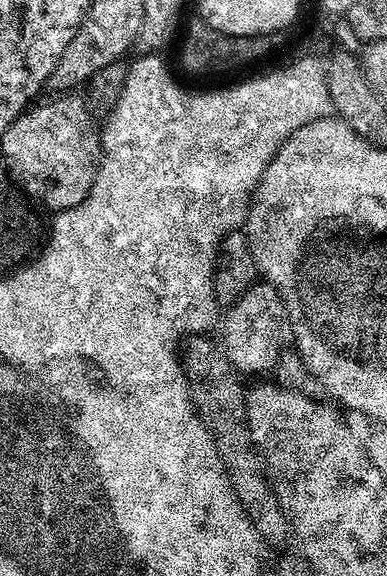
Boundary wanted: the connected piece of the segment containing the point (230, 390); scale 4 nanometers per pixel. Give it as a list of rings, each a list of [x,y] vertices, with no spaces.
[[[205,335],[191,336],[181,345],[180,355],[182,369],[188,382],[188,394],[192,398],[192,406],[216,450],[220,454],[220,462],[224,462],[224,470],[228,474],[228,482],[232,482],[232,490],[236,490],[236,498],[240,498],[240,506],[244,506],[244,514],[248,514],[248,522],[256,526],[256,534],[261,536],[267,545],[278,548],[291,535],[290,524],[286,521],[284,510],[270,489],[270,483],[262,472],[262,461],[258,459],[258,449],[252,442],[248,422],[246,421],[246,388],[243,377],[230,364],[229,358],[219,345],[206,340]]]

